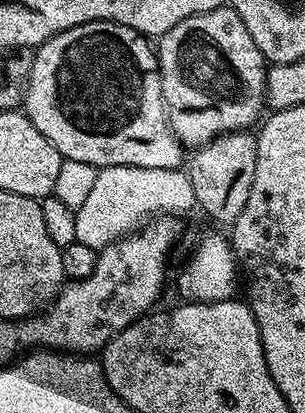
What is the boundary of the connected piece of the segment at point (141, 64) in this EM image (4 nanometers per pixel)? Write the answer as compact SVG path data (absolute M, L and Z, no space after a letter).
M98 19L57 33L34 48L33 55L35 60L27 75L27 96L22 96L21 103L27 120L57 148L64 159L85 161L96 169L107 166L175 169L184 166L185 148L167 119L159 57L148 36L139 35L129 29L129 25Z

